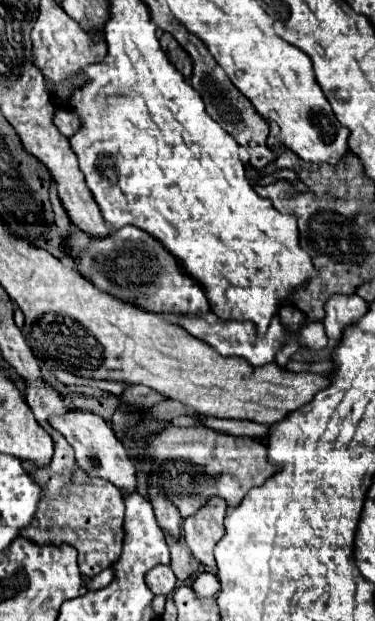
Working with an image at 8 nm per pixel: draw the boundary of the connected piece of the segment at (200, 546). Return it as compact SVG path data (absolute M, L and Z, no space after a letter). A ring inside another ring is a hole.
M211 497L209 505L205 505L199 513L191 515L183 521L183 537L195 559L199 559L205 567L215 569L213 547L223 537L223 519L225 519L227 505L219 497ZM203 511L209 511L203 515Z

